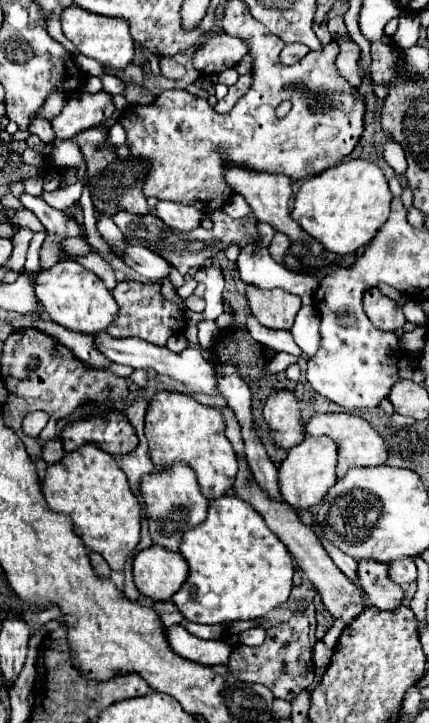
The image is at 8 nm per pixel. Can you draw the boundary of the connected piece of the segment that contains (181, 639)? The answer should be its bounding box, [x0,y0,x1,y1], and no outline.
[166,624,234,666]

